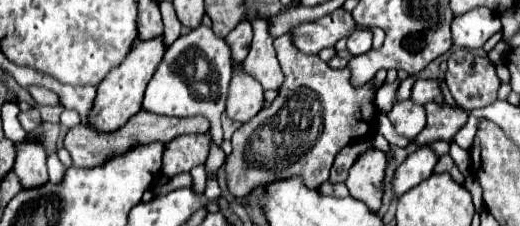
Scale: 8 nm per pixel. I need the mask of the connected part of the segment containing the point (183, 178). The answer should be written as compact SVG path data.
M179 173L179 175L175 175L175 177L167 183L157 183L154 191L156 195L164 195L169 193L169 191L181 189L181 187L193 187L193 177L191 177L189 173Z

